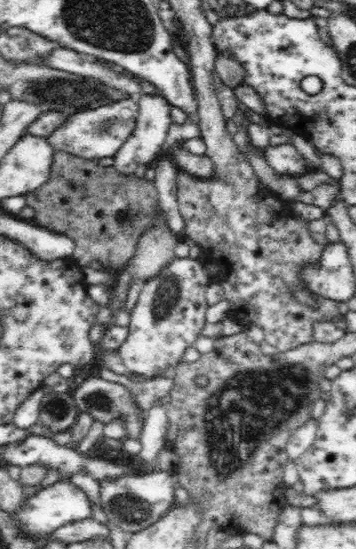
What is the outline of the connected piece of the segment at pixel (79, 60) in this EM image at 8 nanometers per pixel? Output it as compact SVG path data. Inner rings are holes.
M59 46L46 54L42 60L51 69L99 81L109 87L129 93L131 96L137 97L144 94L140 78L133 78L132 74L118 68L115 64L100 60L93 55Z

